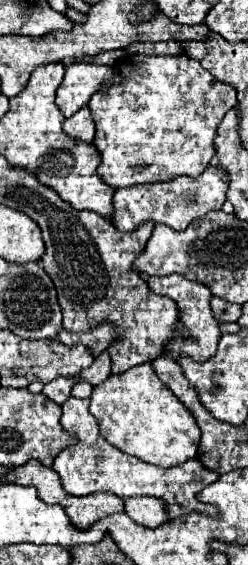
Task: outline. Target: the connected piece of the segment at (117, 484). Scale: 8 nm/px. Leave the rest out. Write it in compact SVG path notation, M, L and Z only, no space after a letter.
M69 398L63 404L63 416L61 424L67 432L77 434L79 442L75 446L65 448L53 462L53 470L59 474L63 488L71 496L87 496L93 492L113 492L119 498L131 498L131 496L153 496L167 504L169 520L173 520L173 514L189 514L189 512L205 512L205 516L213 516L217 512L213 504L203 504L195 498L197 488L205 487L219 478L217 472L205 468L197 458L187 460L181 466L175 468L159 468L145 464L139 458L133 458L121 450L117 450L113 444L109 444L101 432L99 424L93 416L89 416L89 400Z

